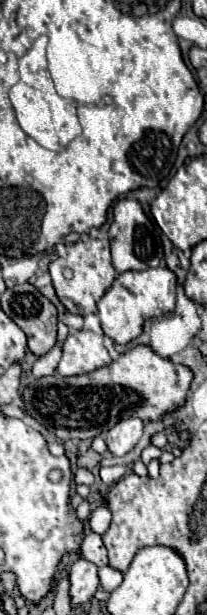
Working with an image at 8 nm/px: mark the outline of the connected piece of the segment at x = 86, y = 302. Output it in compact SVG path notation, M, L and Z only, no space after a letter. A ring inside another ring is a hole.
M79 240L67 248L67 258L57 258L49 264L49 274L53 278L53 286L57 298L71 314L93 314L97 312L97 302L105 294L105 290L113 284L117 272L111 264L109 240ZM65 270L71 270L65 274Z

